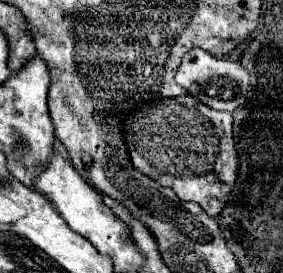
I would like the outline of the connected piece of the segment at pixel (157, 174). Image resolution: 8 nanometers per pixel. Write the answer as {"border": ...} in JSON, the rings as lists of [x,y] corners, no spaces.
{"border":[[[171,97],[159,101],[155,107],[141,109],[141,115],[133,111],[127,117],[129,125],[125,125],[123,139],[127,141],[127,151],[131,155],[131,163],[137,171],[151,177],[159,185],[171,187],[179,199],[199,203],[207,215],[217,217],[221,209],[227,205],[231,189],[239,177],[239,159],[233,141],[233,117],[227,111],[215,111],[203,105],[195,97]]]}

